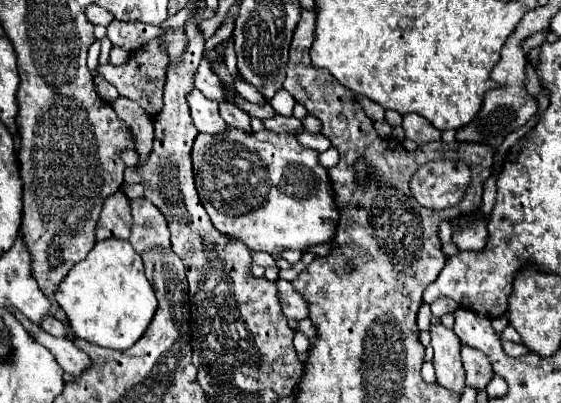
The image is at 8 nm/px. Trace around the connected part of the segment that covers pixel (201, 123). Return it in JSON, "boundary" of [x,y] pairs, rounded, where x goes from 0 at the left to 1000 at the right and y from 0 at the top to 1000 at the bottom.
{"boundary":[[[346,221],[335,236],[335,256],[339,256],[339,275],[342,275],[342,300],[357,330],[385,335],[385,330],[399,330],[406,320],[406,310],[399,305],[399,295],[389,280],[389,256],[367,246],[353,221]]]}

